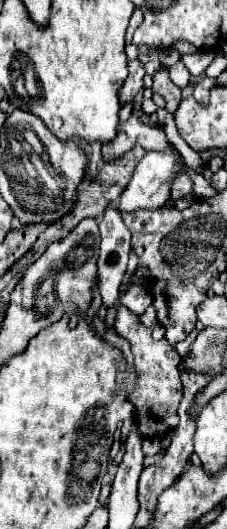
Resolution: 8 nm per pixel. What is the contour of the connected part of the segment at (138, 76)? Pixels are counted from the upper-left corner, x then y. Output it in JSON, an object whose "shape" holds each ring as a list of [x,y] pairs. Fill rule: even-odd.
{"shape":[[[130,60],[128,62],[128,78],[122,82],[118,96],[120,96],[120,104],[124,106],[126,102],[134,100],[134,96],[138,94],[138,90],[142,90],[142,78],[144,78],[144,68],[138,60]]]}

